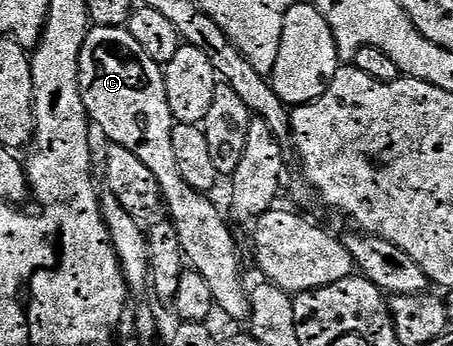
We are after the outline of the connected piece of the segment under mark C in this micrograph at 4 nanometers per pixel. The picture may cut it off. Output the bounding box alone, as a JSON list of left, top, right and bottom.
[78,27,250,320]

